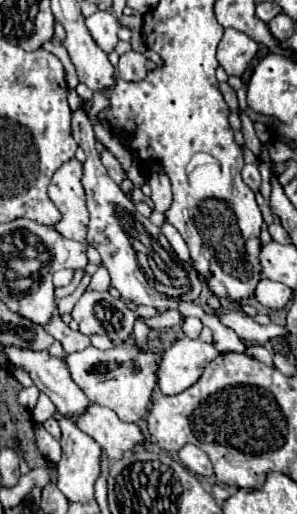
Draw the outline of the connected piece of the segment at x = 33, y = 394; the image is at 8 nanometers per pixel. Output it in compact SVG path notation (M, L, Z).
M24 390L24 392L20 392L18 400L20 400L20 404L22 404L24 408L32 410L32 408L36 406L36 400L38 400L38 390Z

